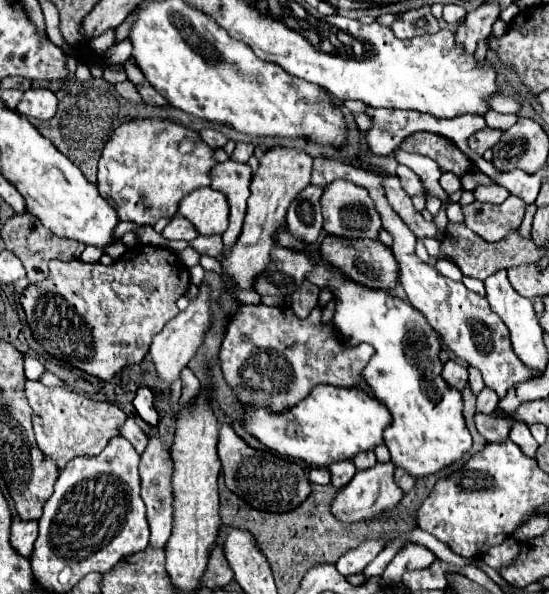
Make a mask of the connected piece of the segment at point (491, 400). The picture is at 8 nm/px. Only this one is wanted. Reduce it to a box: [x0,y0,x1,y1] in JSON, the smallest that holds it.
[477,388,499,414]

